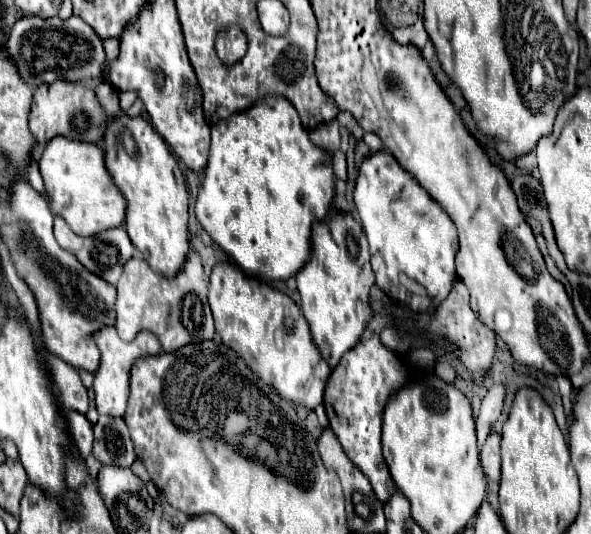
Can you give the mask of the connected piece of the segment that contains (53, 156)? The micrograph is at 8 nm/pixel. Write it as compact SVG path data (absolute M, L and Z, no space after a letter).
M54 137L44 147L38 161L52 213L64 219L66 225L80 237L98 235L100 231L108 231L124 223L126 201L104 167L102 151L104 149L96 143L76 143L66 137Z

